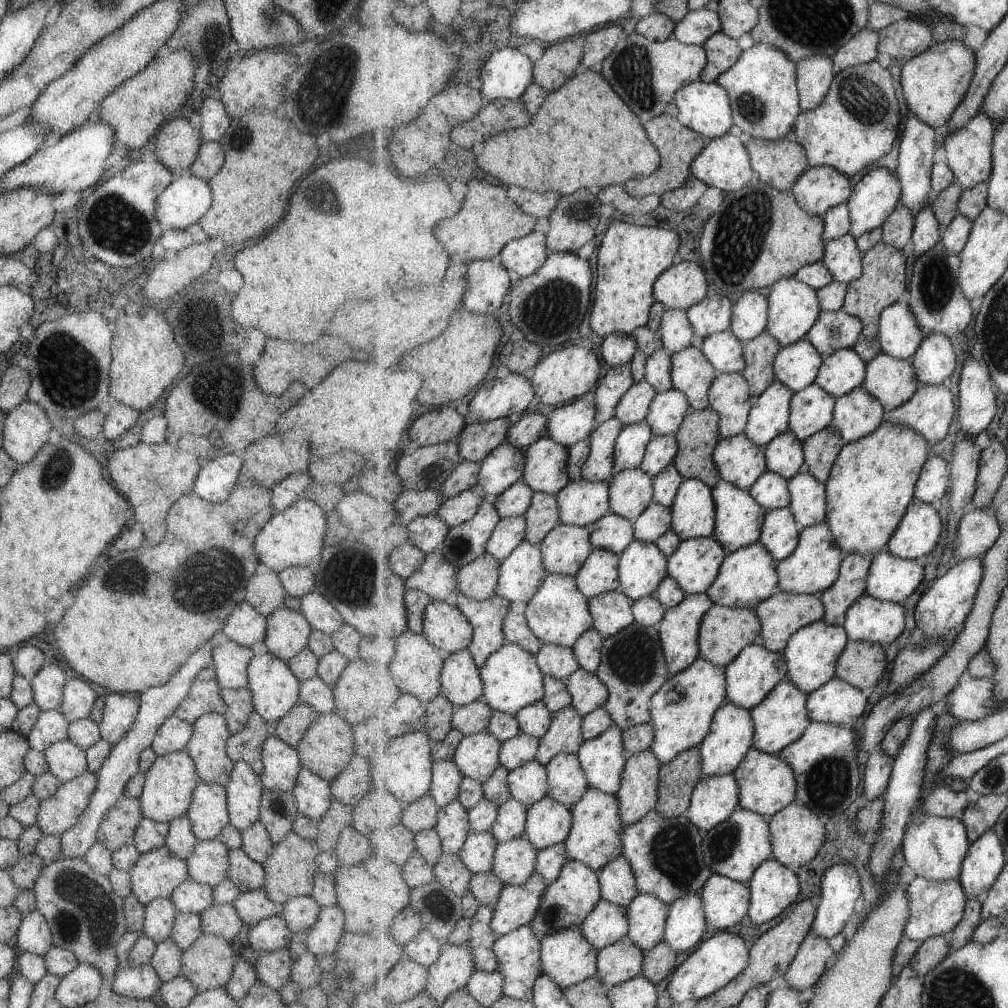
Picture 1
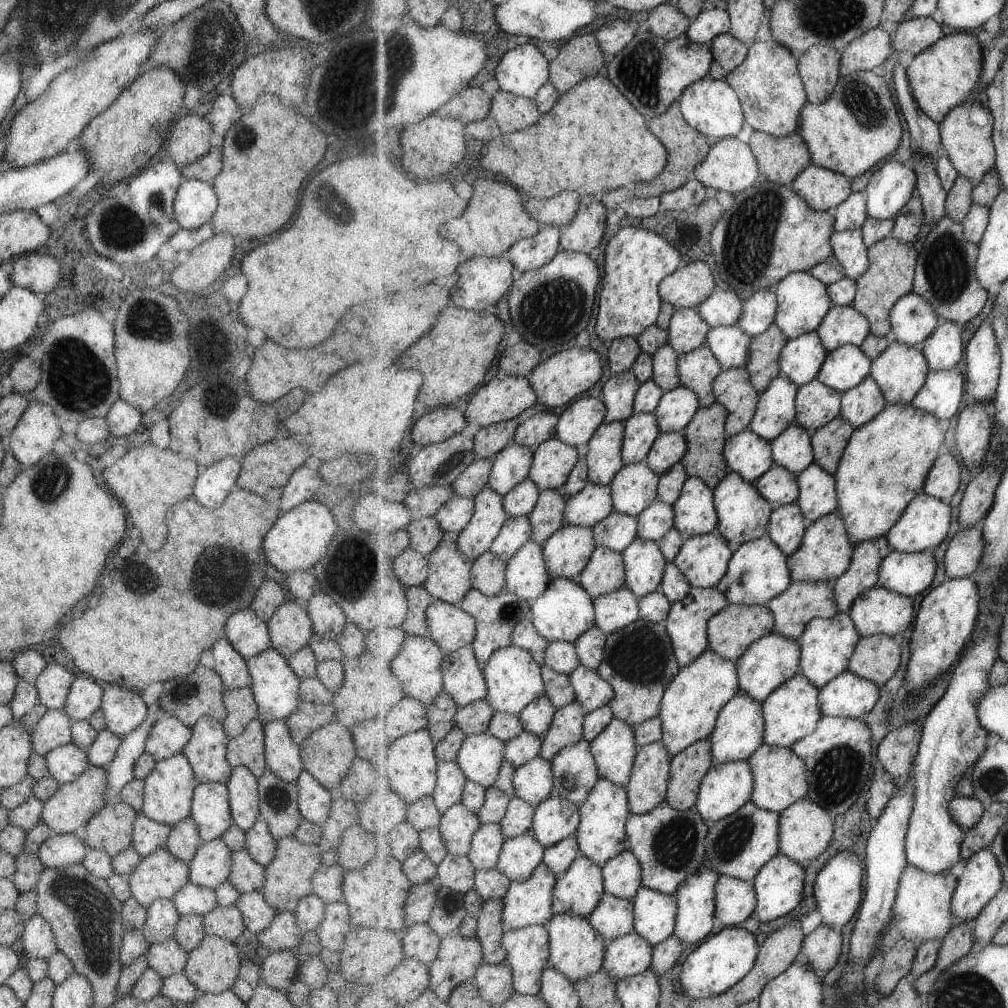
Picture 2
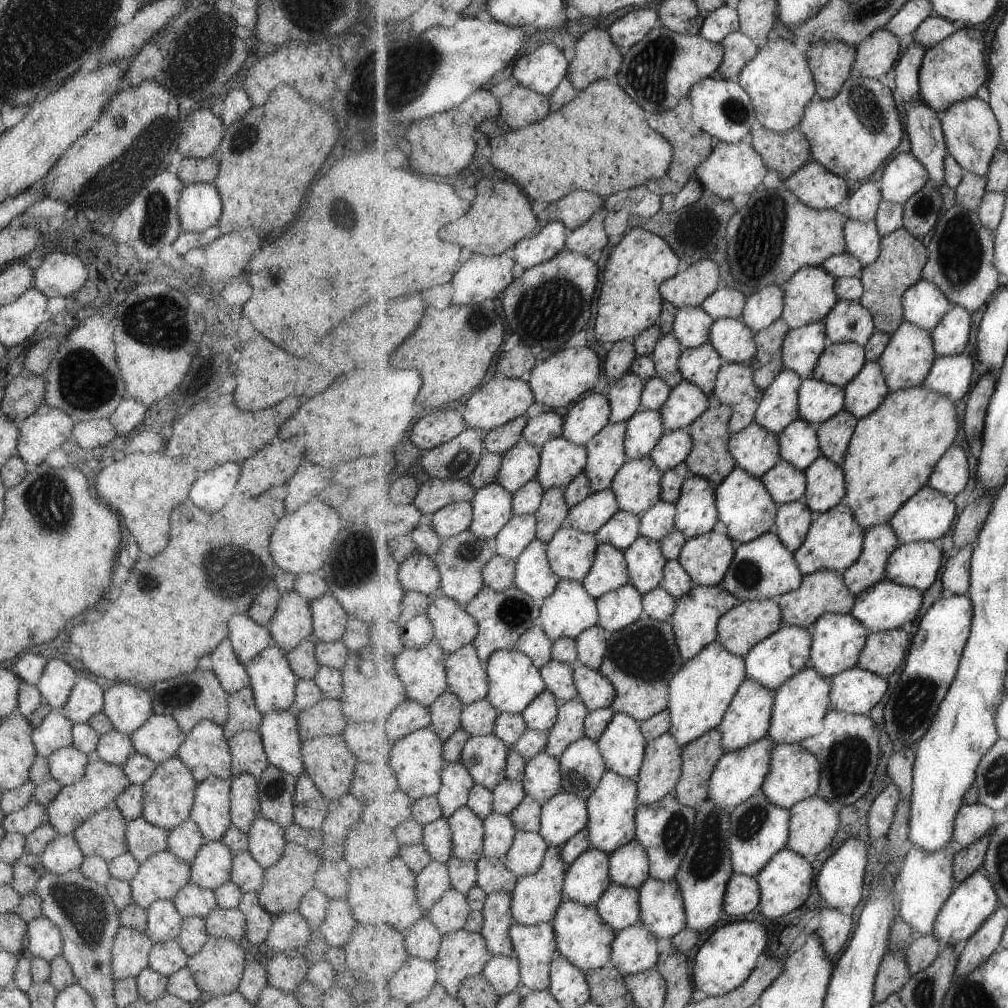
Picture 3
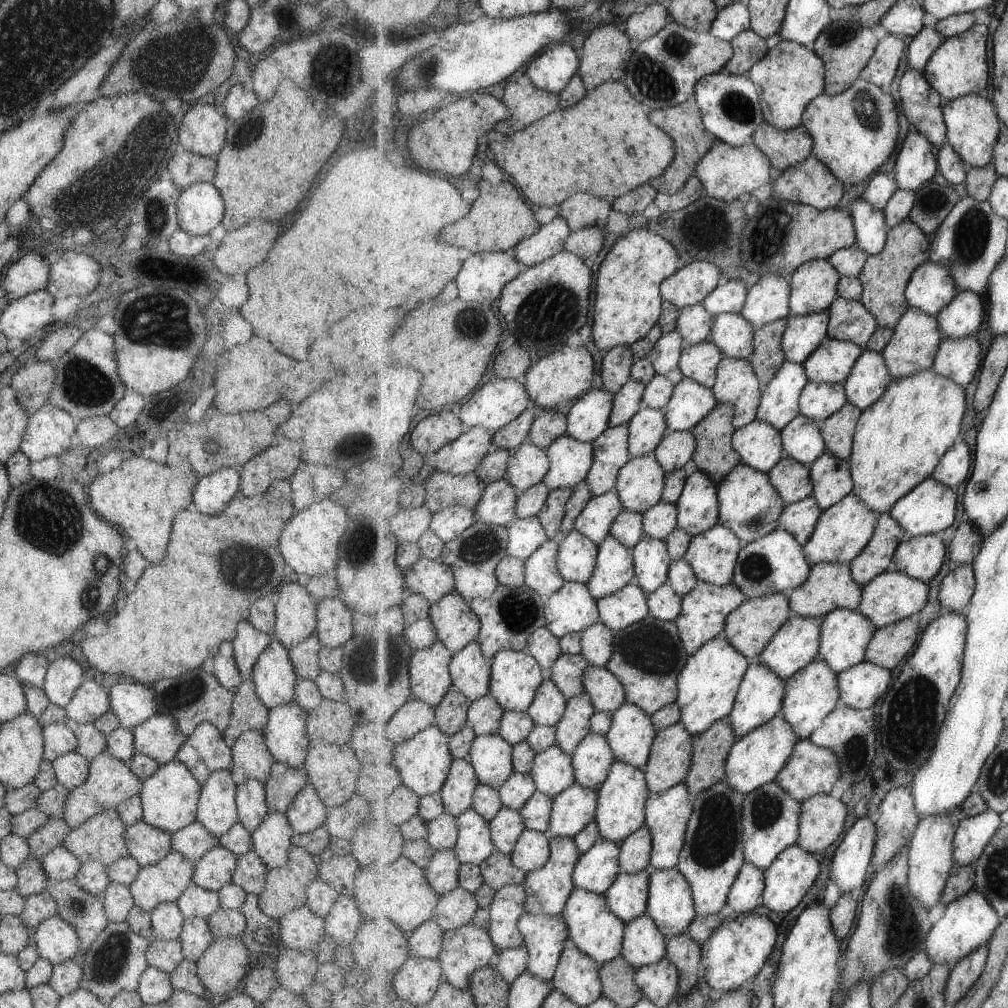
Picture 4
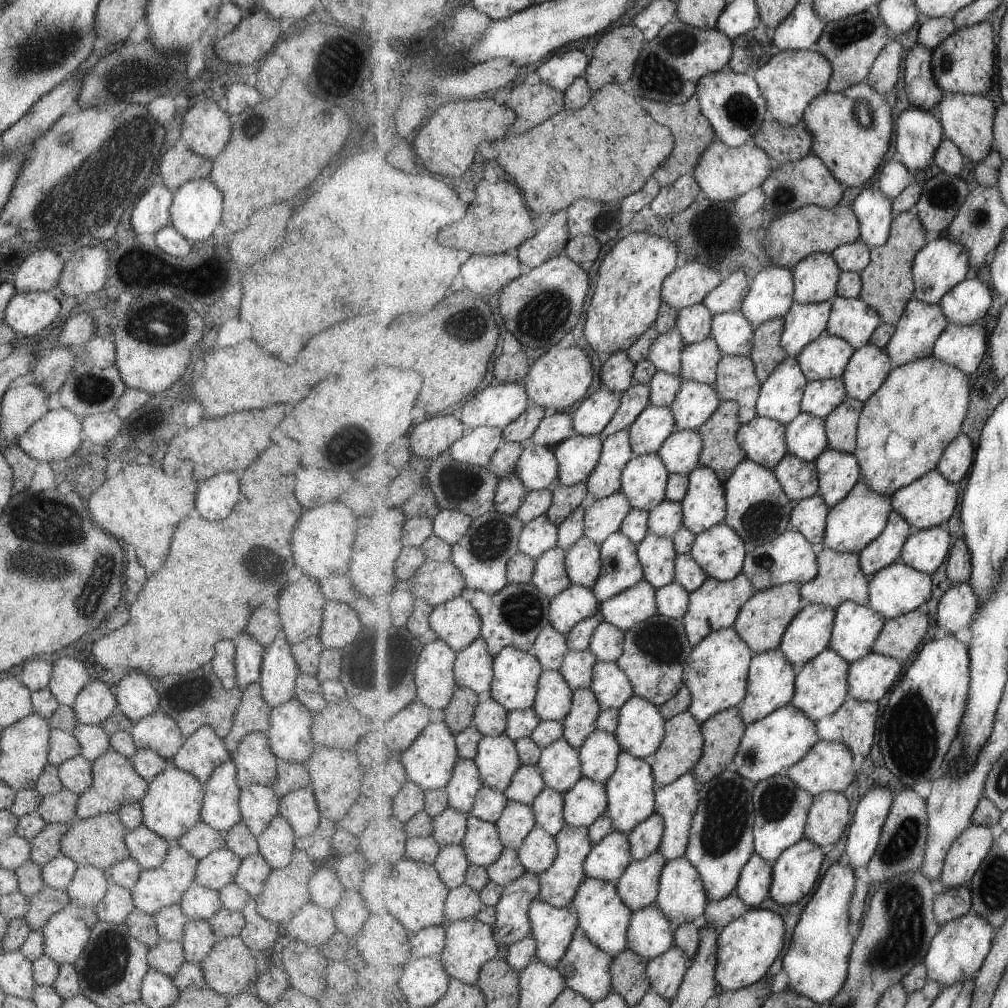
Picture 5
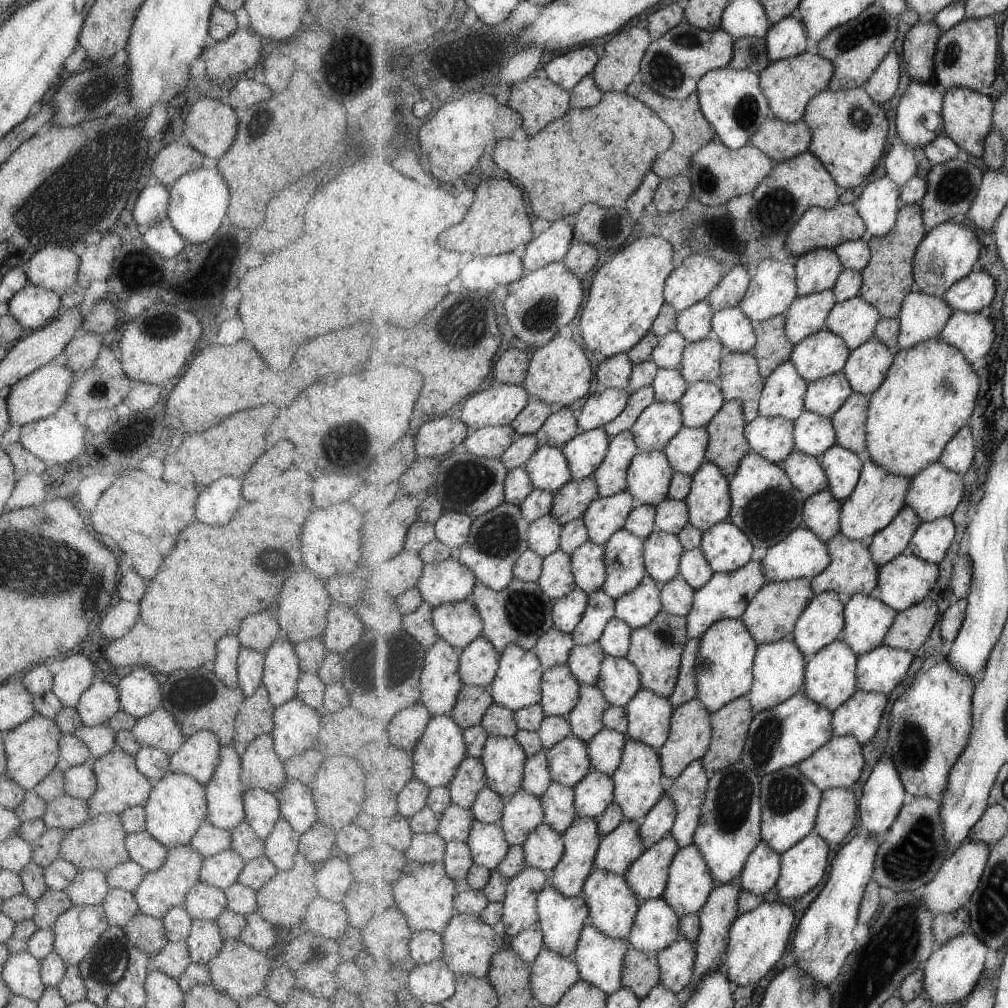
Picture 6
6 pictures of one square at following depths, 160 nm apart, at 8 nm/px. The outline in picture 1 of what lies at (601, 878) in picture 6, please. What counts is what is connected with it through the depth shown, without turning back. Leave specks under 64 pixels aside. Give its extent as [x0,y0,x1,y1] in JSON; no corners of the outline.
[541,928,598,989]

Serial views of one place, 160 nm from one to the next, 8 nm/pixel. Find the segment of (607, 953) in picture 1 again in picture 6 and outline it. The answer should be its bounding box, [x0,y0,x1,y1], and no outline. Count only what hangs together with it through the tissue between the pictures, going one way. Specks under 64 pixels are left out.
[628,896,680,954]

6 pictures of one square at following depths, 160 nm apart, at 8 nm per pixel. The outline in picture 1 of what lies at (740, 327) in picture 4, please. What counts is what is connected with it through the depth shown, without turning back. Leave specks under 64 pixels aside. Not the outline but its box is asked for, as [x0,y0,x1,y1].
[699,330,746,373]

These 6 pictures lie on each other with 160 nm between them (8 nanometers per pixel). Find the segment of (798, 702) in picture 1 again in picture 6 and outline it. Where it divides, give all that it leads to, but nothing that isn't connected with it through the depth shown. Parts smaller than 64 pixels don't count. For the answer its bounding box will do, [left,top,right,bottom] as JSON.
[804,638,860,712]

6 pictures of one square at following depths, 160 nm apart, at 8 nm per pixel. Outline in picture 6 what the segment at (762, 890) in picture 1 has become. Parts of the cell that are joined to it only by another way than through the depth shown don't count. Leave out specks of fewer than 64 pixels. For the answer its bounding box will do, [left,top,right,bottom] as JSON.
[776,833,829,900]

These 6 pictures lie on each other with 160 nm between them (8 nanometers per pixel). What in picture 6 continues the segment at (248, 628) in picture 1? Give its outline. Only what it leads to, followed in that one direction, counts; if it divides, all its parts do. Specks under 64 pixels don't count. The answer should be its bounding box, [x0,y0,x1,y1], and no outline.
[236,647,264,697]

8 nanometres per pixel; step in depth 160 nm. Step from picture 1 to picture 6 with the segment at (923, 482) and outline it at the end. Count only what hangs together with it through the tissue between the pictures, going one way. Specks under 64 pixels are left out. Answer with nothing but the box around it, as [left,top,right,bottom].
[940,427,979,477]

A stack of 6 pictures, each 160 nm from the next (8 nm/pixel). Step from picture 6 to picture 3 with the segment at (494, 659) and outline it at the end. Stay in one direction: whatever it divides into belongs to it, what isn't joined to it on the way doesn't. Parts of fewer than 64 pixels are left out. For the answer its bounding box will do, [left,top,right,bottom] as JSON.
[445,643,488,706]

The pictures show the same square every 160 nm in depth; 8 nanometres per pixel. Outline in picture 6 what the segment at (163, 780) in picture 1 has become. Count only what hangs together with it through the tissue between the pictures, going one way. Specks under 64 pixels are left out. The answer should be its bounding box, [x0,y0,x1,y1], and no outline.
[142,772,206,849]

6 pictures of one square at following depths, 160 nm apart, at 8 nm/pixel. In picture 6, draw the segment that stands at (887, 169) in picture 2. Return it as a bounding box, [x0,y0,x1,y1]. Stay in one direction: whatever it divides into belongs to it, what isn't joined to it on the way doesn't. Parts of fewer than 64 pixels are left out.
[896,80,945,153]

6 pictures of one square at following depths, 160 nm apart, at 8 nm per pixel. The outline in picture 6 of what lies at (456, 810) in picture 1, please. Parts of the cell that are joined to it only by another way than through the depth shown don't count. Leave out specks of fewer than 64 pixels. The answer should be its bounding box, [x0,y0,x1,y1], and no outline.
[467,819,510,870]

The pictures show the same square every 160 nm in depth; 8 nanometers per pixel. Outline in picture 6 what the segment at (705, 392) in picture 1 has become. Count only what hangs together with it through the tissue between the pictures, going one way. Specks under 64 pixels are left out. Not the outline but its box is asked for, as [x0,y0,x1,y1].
[680,336,726,384]

